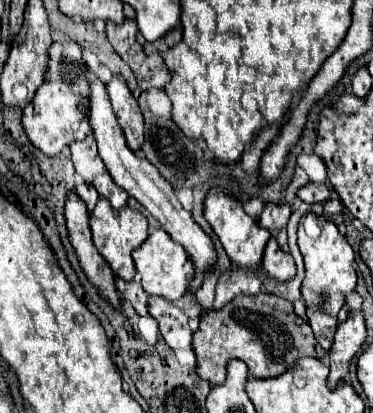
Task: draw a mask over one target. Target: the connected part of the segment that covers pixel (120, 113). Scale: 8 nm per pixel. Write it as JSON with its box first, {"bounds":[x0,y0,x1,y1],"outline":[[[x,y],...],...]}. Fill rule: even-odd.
{"bounds":[105,75,143,151],"outline":[[[113,75],[113,79],[105,87],[113,105],[113,113],[119,121],[119,127],[123,129],[127,147],[131,151],[139,151],[143,143],[143,115],[137,101],[131,97],[131,91],[127,89],[121,75]]]}

